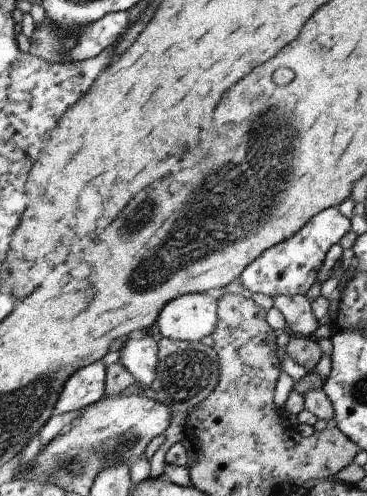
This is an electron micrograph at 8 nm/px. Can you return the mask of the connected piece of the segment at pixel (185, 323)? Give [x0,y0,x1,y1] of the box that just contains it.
[152,293,217,342]

